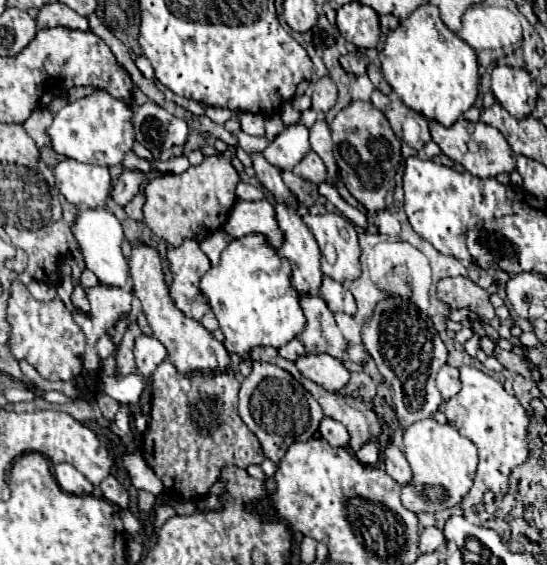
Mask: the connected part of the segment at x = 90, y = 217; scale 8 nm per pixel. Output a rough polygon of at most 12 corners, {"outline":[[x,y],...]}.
{"outline":[[108,210],[78,212],[72,226],[86,268],[124,288],[124,234]]}

